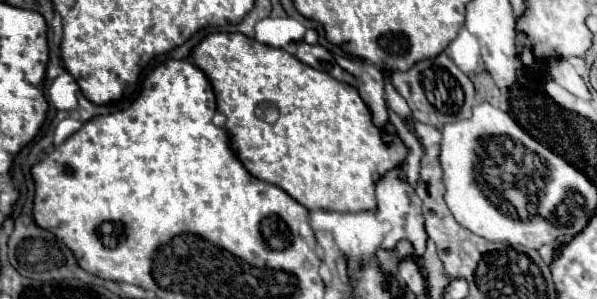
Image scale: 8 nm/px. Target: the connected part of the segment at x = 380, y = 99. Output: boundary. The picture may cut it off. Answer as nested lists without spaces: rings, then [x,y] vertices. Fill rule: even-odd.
[[[336,56],[336,62],[340,62],[340,66],[356,78],[358,92],[372,112],[372,122],[382,132],[384,142],[392,142],[394,134],[386,130],[386,126],[390,124],[390,118],[388,118],[388,100],[384,94],[382,70],[378,70],[372,64],[366,64],[364,60],[354,60],[348,56]]]

